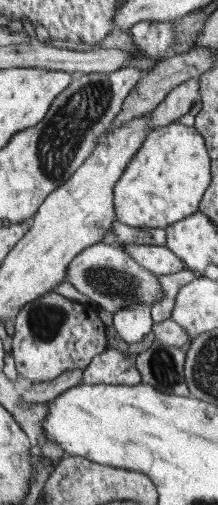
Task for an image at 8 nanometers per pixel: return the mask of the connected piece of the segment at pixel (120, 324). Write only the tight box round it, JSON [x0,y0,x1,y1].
[113,303,155,343]

